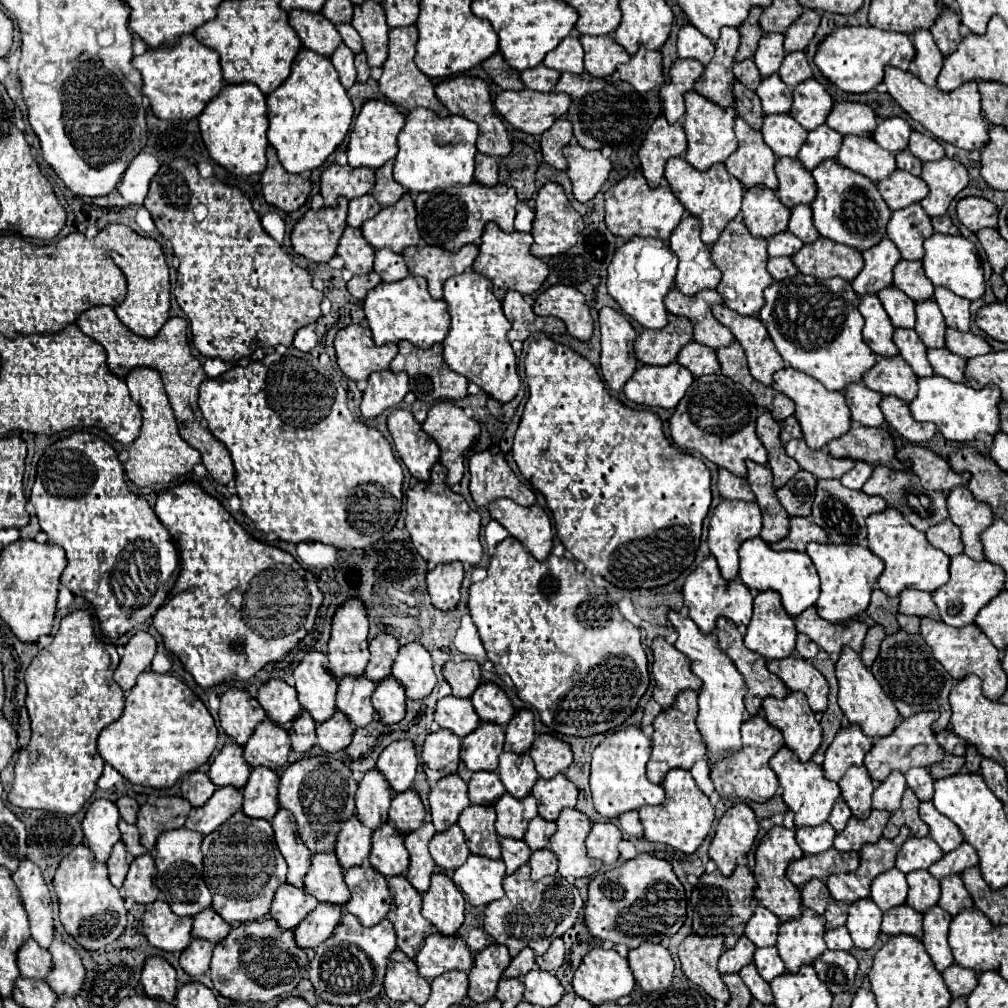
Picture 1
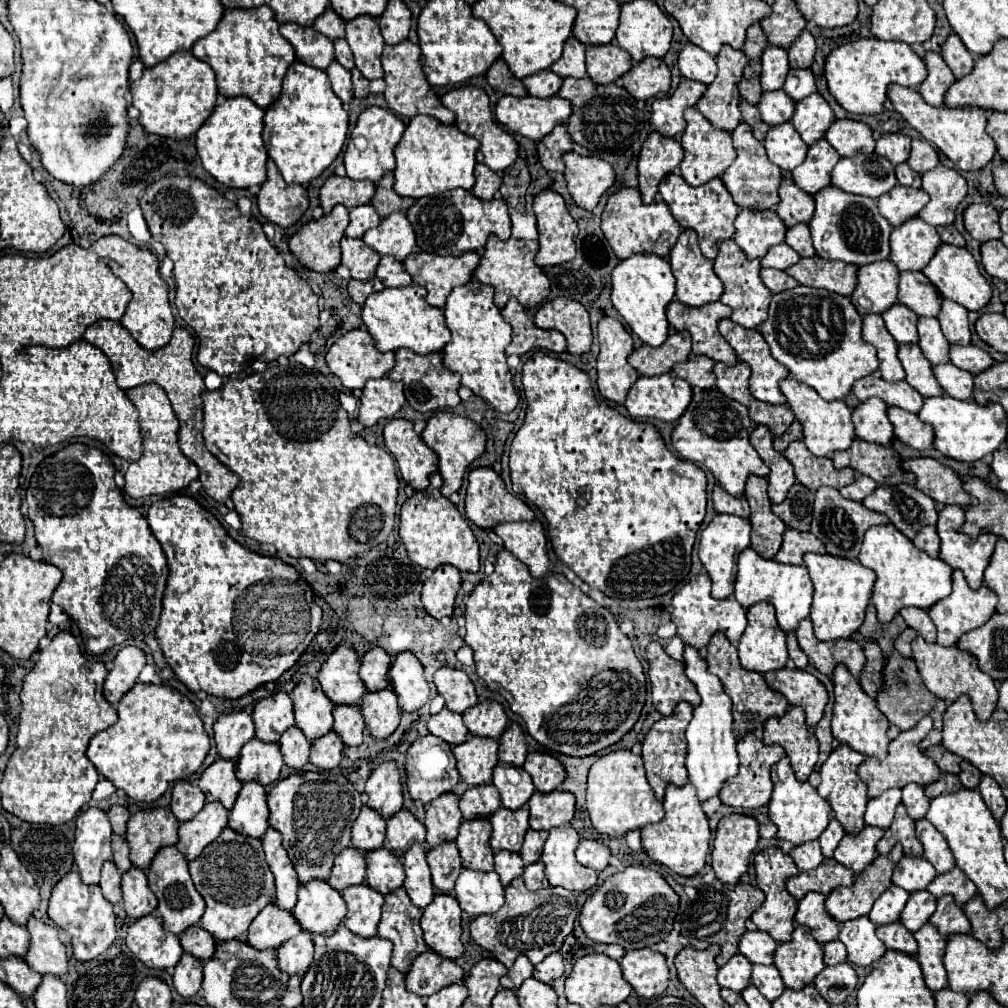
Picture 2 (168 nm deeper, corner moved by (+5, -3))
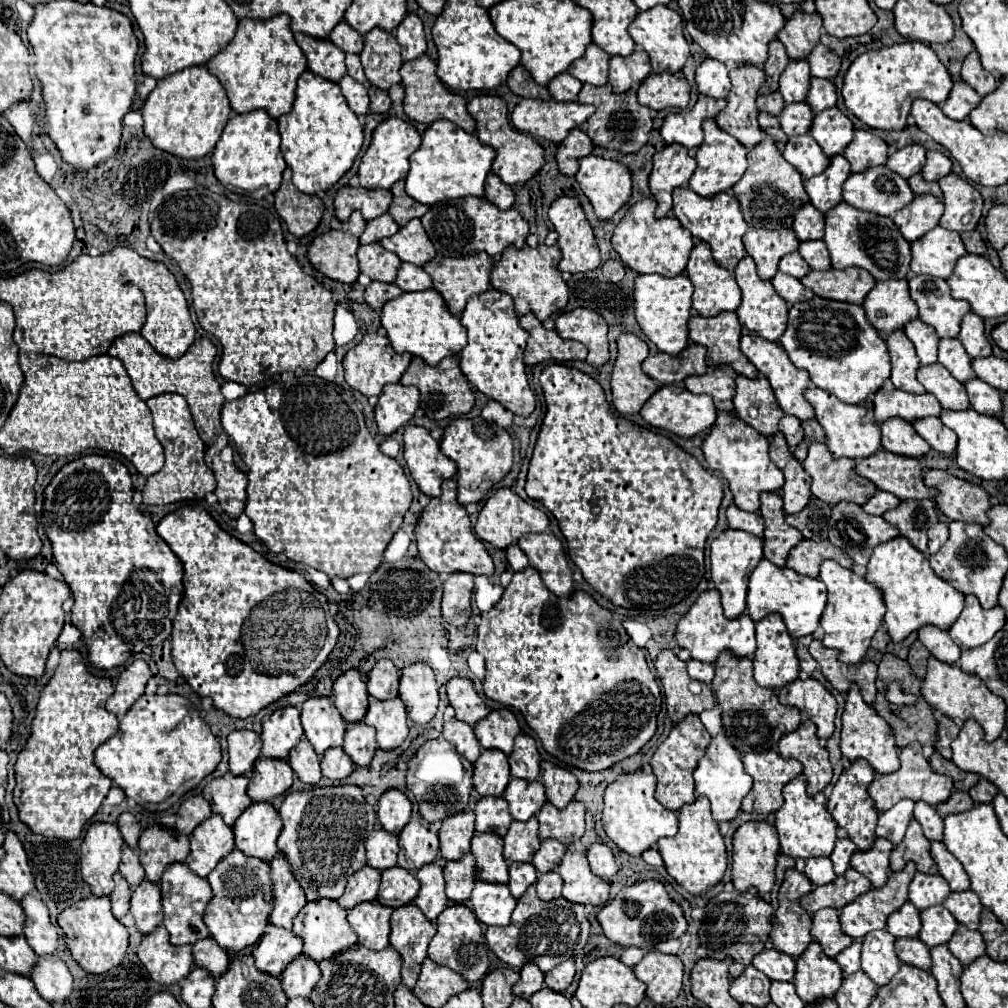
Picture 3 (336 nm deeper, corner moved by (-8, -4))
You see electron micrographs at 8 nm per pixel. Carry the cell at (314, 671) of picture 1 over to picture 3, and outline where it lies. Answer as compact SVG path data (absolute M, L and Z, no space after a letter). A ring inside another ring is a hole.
M314 696L302 704L304 734L318 754L332 746L342 746L344 720L330 696Z

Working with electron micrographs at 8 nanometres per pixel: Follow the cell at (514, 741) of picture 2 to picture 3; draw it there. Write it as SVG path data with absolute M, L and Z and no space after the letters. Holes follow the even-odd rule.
M518 734L508 762L510 762L512 776L524 778L524 780L536 780L538 778L538 762L540 762L536 740L528 734Z

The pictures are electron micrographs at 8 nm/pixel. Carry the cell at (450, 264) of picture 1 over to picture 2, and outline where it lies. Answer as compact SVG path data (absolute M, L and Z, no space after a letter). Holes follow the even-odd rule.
M475 251L463 253L459 257L415 253L403 263L407 273L413 277L413 283L427 289L427 303L443 309L453 287L471 281L473 271L479 265L479 255Z

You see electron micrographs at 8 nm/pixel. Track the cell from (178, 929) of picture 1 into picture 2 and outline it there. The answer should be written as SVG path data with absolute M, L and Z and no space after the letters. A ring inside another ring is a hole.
M157 913L137 919L129 927L125 943L131 953L151 969L175 967L183 955L179 937L161 931L161 919L157 919Z

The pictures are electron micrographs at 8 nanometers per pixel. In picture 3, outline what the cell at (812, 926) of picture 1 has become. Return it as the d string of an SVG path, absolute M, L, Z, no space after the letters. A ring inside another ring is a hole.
M812 942L802 956L796 958L794 986L798 996L812 1004L822 996L834 996L842 984L842 970L834 958L828 958L818 942Z

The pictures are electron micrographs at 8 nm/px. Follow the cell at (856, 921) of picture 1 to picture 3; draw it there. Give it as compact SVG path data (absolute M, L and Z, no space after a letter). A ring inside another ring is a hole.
M886 930L870 932L862 942L862 970L878 984L884 986L900 970L900 960L894 952L894 936Z

